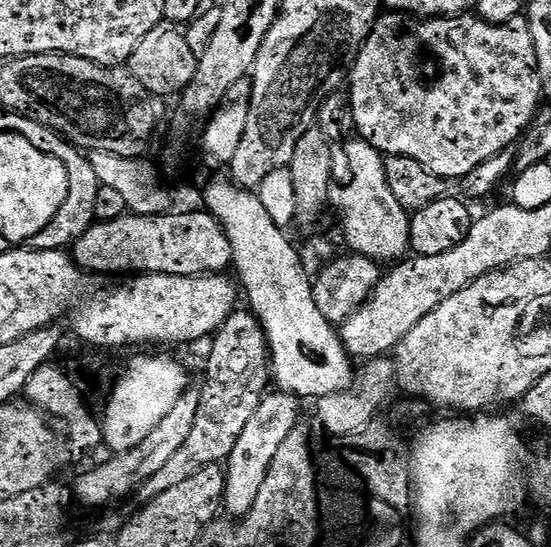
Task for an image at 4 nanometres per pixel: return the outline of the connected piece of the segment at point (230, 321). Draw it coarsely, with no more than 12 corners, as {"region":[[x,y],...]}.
{"region":[[250,310],[211,337],[194,426],[139,485],[166,494],[223,465],[270,384]]}

